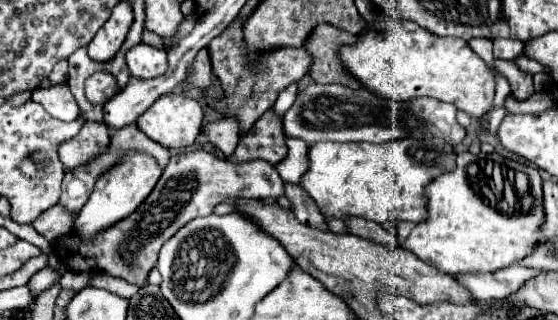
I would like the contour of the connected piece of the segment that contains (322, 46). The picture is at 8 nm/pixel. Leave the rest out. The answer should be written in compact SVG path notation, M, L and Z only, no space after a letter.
M319 23L311 35L305 39L305 51L311 57L311 69L309 75L315 79L315 83L349 83L351 89L361 87L355 79L351 79L337 61L337 45L353 43L357 37L331 25L331 23Z

